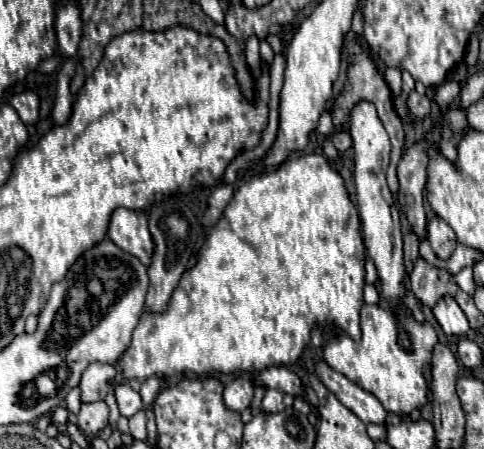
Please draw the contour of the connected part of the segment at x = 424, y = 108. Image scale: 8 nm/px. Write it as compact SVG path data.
M411 91L407 97L407 109L411 111L411 115L415 115L417 119L423 119L425 115L429 115L431 111L431 101L425 95L419 95L417 91Z

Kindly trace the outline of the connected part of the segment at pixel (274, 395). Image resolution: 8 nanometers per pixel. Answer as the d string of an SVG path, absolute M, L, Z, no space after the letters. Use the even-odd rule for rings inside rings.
M267 389L265 397L263 397L263 403L261 403L261 409L267 411L267 413L279 413L279 411L285 411L287 407L293 405L293 397L283 393L283 391L275 391L275 389Z

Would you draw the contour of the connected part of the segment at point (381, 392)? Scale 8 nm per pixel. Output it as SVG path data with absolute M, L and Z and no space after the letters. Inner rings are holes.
M363 305L361 309L361 341L353 343L351 337L347 337L341 331L335 331L339 339L333 335L329 337L323 359L339 373L343 373L347 379L363 387L365 391L373 393L387 413L395 415L409 415L413 409L421 409L427 403L427 391L429 385L423 369L430 362L433 347L438 342L438 337L432 325L427 321L417 323L411 315L393 311L385 305ZM399 331L405 331L409 337L411 347L399 345Z

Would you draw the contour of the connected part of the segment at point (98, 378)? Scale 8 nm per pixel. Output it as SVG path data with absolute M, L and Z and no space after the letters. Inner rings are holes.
M91 363L81 377L81 401L101 401L107 395L107 389L115 385L117 367L109 363Z

